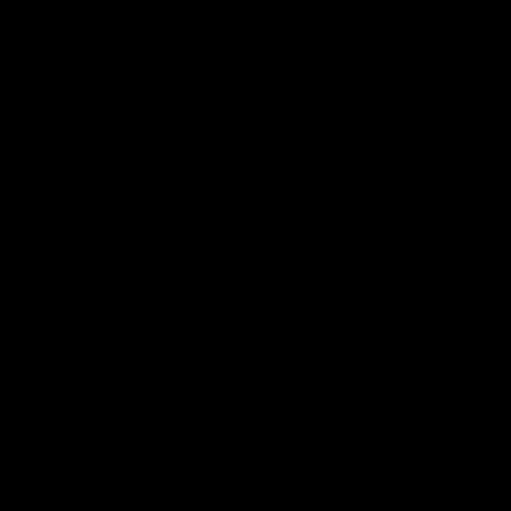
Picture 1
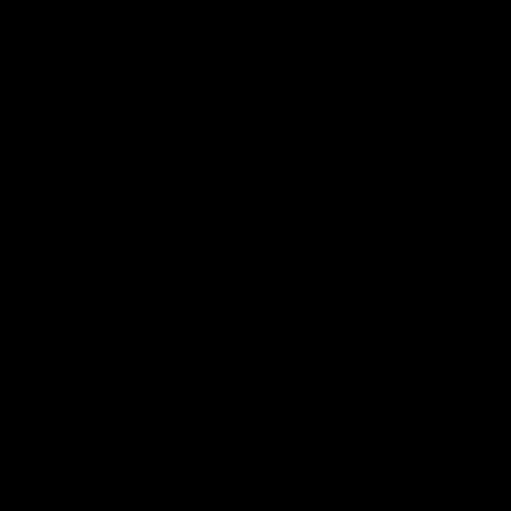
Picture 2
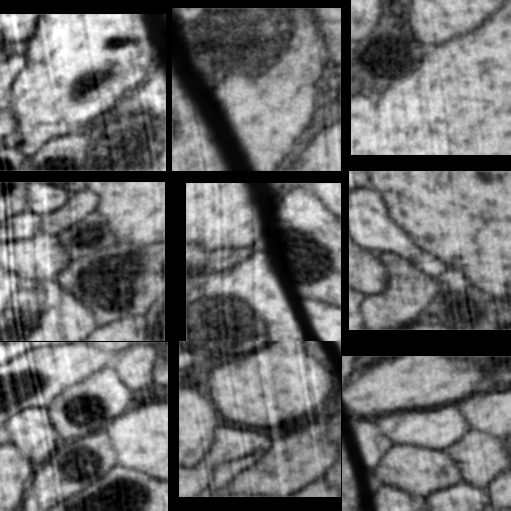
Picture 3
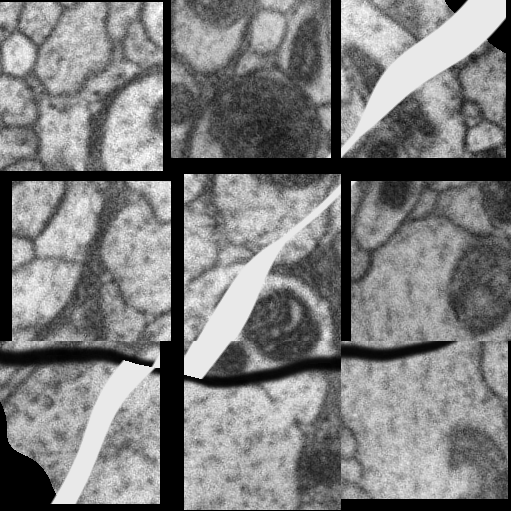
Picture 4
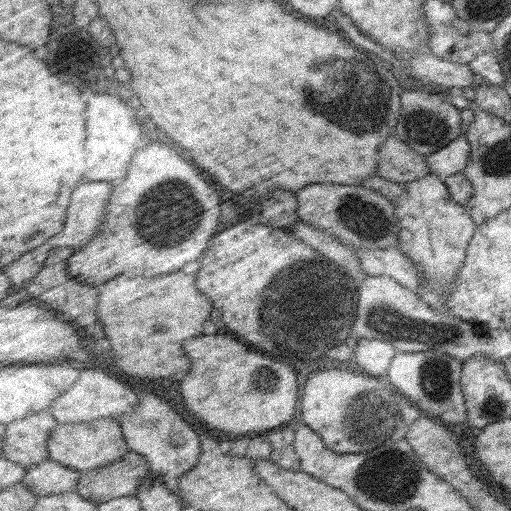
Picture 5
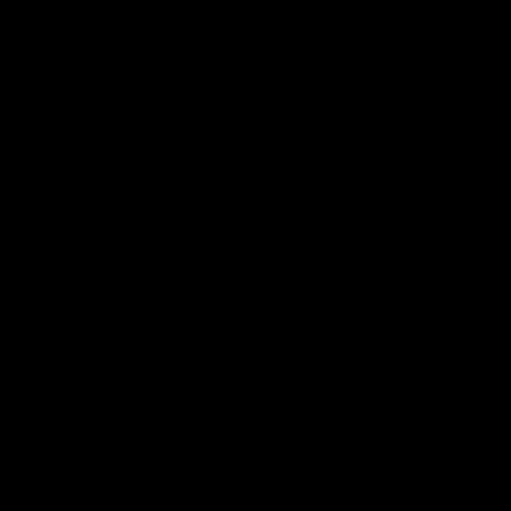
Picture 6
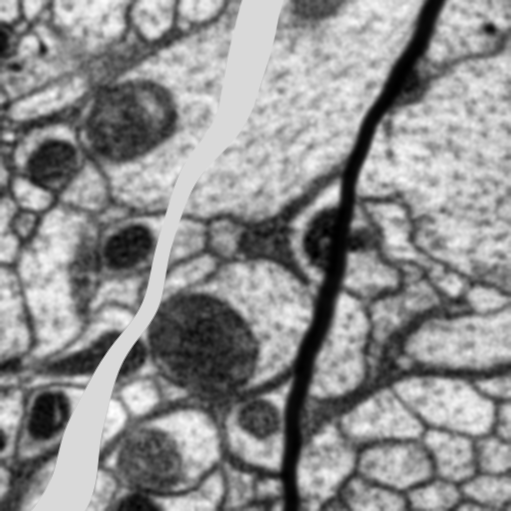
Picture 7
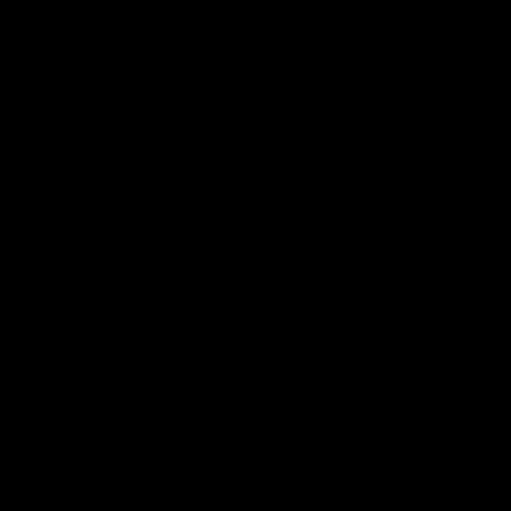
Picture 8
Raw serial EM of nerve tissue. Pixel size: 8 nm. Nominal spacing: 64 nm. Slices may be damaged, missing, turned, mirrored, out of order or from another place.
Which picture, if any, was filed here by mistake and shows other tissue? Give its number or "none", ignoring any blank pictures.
none

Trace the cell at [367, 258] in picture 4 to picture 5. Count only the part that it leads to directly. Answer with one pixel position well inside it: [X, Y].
[279, 209]

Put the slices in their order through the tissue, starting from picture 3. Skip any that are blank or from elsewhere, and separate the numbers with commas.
3, 5, 7, 4

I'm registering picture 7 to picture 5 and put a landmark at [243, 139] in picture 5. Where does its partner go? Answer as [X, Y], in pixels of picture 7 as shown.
[257, 172]

